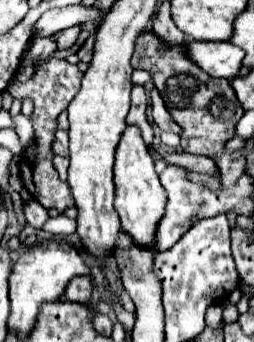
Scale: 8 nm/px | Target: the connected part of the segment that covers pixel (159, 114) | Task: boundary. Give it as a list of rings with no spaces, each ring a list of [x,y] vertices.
[[[152,89],[152,119],[154,125],[160,131],[172,131],[172,133],[180,133],[180,127],[174,123],[174,119],[170,117],[170,113],[164,107],[164,101],[160,97],[160,93],[156,89]]]

